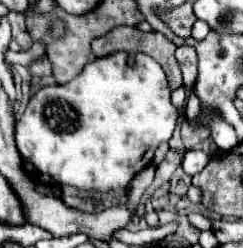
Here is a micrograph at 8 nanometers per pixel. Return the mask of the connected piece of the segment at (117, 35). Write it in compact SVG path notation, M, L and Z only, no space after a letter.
M116 27L116 29L108 31L106 35L94 39L92 51L98 57L104 57L108 53L116 53L116 51L124 51L130 55L146 53L152 59L156 59L158 65L164 69L172 91L182 87L182 73L180 73L180 67L174 57L176 47L168 39L164 39L164 35L160 35L156 31L142 33L136 27Z

